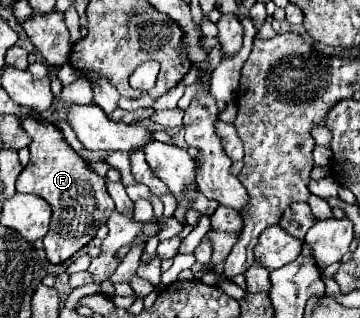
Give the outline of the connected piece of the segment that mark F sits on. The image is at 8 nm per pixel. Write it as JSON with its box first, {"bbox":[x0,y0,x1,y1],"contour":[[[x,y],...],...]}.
{"bbox":[16,117,114,263],"contour":[[[26,117],[20,119],[20,127],[28,131],[32,143],[28,145],[30,163],[20,173],[16,189],[18,193],[42,195],[52,205],[54,221],[50,221],[50,229],[44,237],[44,251],[50,263],[62,263],[94,239],[98,227],[114,213],[114,201],[106,191],[104,179],[66,143],[56,125],[38,117]]]}

